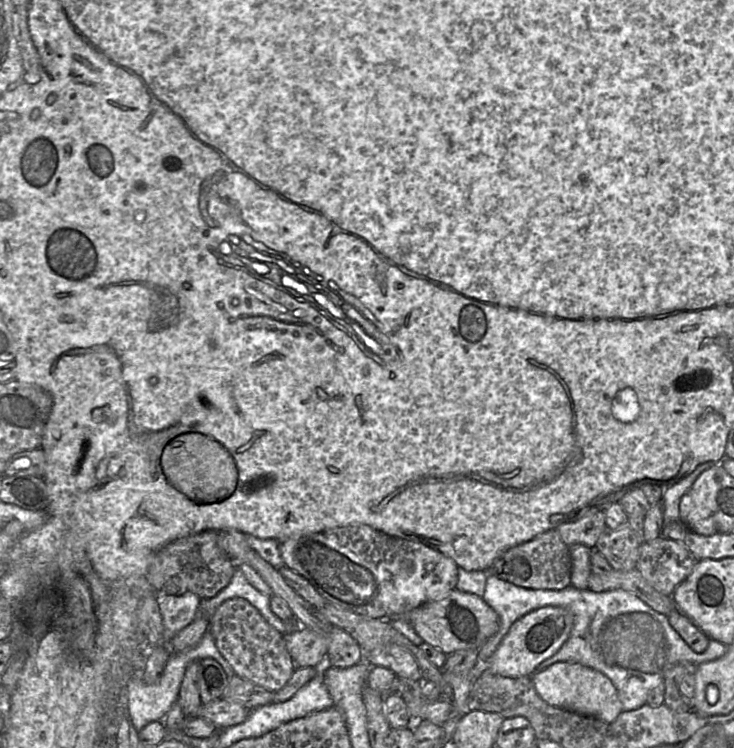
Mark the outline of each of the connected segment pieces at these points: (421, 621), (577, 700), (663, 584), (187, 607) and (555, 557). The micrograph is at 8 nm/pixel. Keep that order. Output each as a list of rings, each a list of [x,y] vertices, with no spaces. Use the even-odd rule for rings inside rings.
[[[453,590],[444,598],[425,603],[391,620],[394,619],[405,619],[425,643],[447,656],[459,650],[479,650],[499,628],[497,614],[481,597],[458,590]]]
[[[558,662],[532,675],[531,680],[539,697],[547,704],[584,716],[612,723],[623,712],[617,690],[602,673],[580,664]]]
[[[658,537],[642,542],[636,570],[656,591],[672,596],[697,563],[683,542]]]
[[[190,591],[181,595],[157,593],[155,598],[163,623],[162,645],[168,645],[197,616],[201,598]]]
[[[549,530],[506,550],[485,572],[524,589],[562,590],[571,584],[569,549],[557,531]]]

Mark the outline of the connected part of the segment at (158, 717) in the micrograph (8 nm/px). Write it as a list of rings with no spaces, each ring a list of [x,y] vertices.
[[[208,630],[194,647],[180,652],[170,652],[164,668],[155,683],[147,684],[143,680],[141,669],[134,671],[127,687],[126,712],[130,723],[137,732],[150,722],[163,721],[169,708],[176,702],[187,665],[202,658],[214,659],[222,667],[228,678],[235,675],[228,662],[218,651],[214,639]]]

